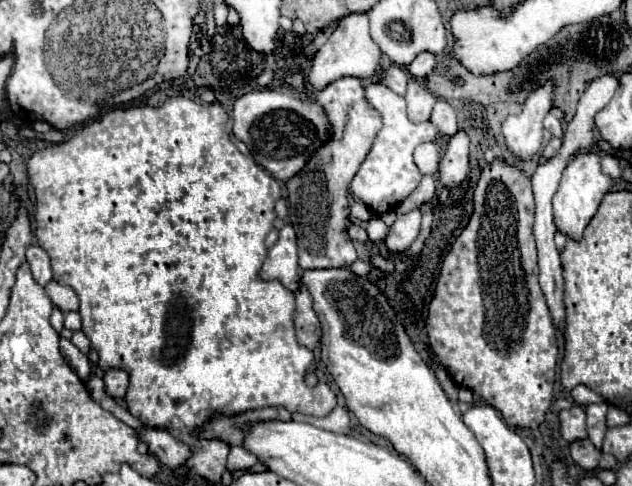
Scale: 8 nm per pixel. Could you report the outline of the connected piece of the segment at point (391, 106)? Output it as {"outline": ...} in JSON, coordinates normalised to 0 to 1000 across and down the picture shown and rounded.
{"outline":[[[584,171],[578,179],[578,195],[584,212],[603,233],[606,261],[597,274],[587,311],[581,315],[578,331],[571,335],[565,360],[555,372],[555,393],[562,405],[568,405],[578,422],[584,422],[593,438],[609,438],[622,426],[628,426],[666,372],[666,356],[657,352],[653,311],[663,294],[688,290],[691,265],[682,253],[650,253],[641,233],[641,204],[628,191],[622,191],[606,171]]]}

